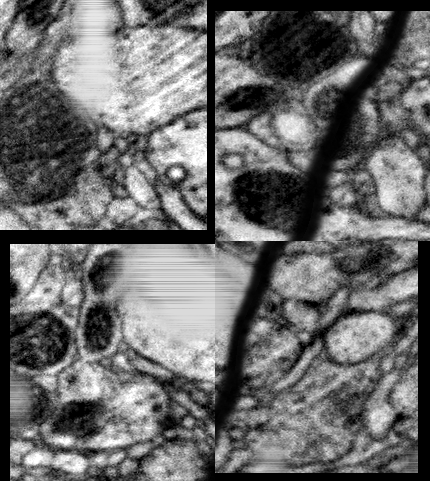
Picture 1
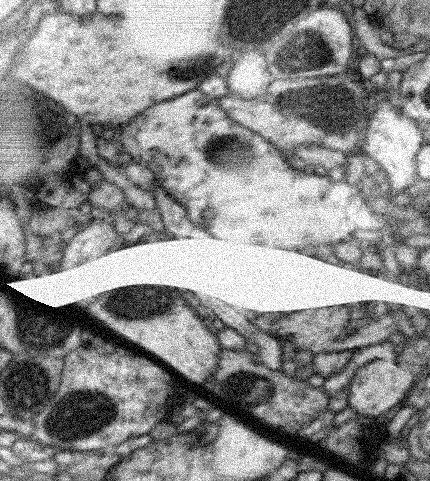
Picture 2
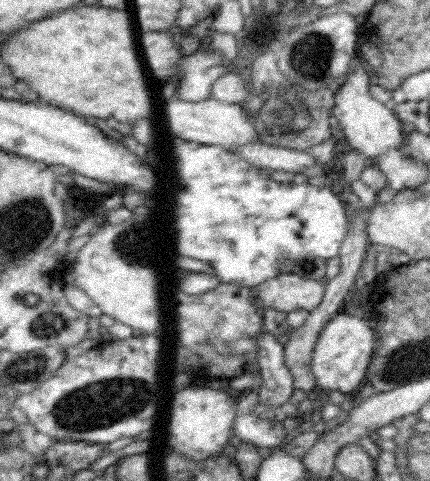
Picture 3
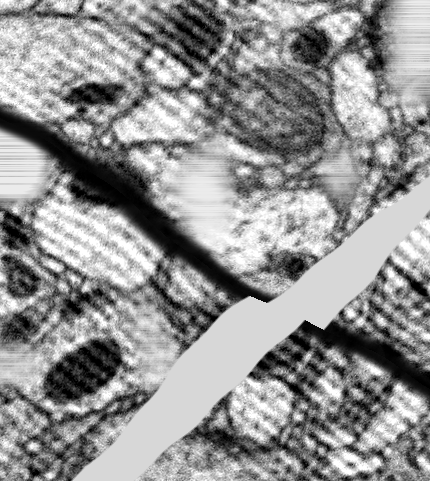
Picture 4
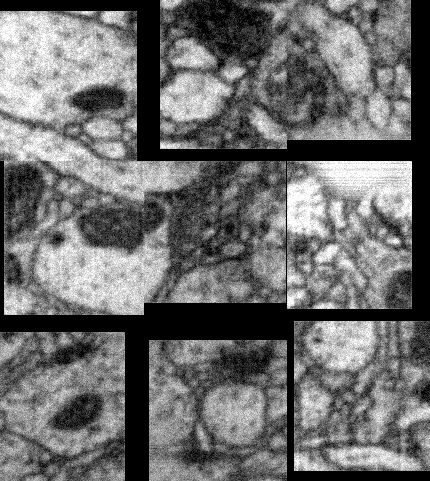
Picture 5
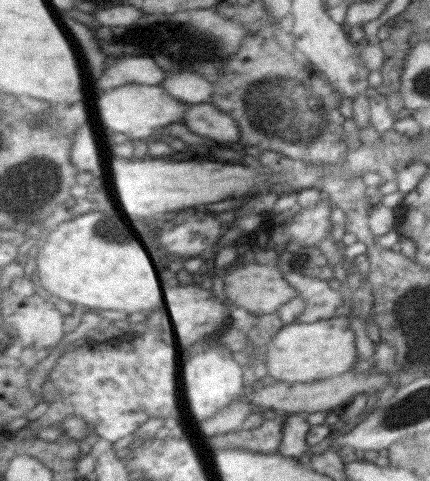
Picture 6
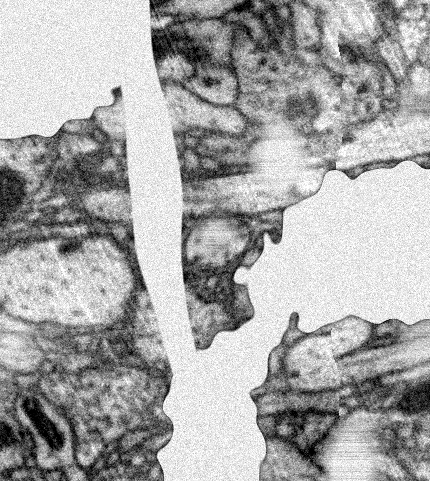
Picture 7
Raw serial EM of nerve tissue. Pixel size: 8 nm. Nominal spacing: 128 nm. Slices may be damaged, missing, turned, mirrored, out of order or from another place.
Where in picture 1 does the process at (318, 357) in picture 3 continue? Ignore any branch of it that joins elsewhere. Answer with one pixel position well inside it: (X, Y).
(354, 337)

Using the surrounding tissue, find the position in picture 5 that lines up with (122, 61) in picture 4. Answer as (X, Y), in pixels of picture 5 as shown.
(166, 47)

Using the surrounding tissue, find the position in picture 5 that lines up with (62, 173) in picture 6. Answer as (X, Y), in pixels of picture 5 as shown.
(46, 173)

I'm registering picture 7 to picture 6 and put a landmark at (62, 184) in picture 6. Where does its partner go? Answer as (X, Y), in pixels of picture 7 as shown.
(23, 208)

